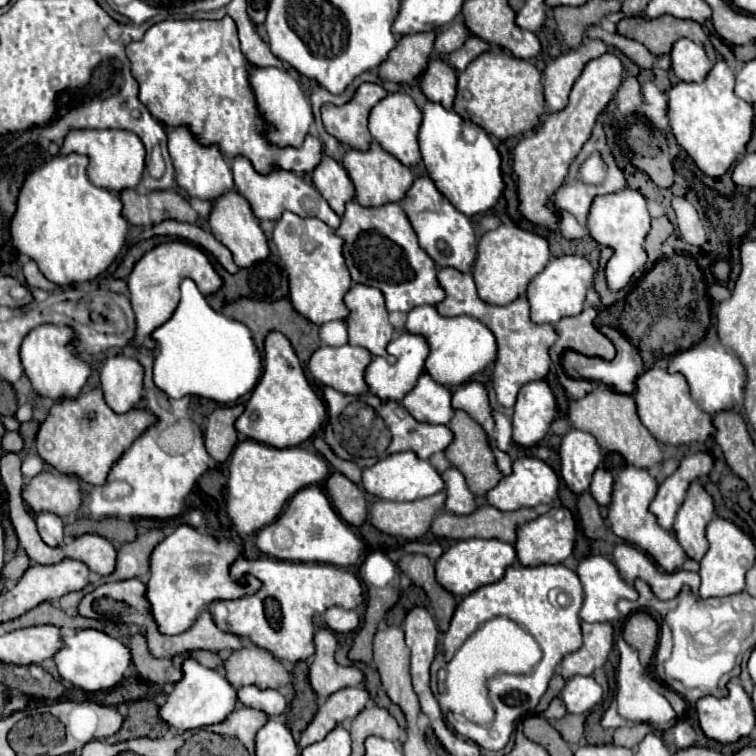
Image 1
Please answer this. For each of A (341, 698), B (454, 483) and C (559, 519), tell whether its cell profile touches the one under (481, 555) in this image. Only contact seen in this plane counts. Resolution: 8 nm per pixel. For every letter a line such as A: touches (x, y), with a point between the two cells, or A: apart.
A: apart
B: apart
C: touches (516, 553)

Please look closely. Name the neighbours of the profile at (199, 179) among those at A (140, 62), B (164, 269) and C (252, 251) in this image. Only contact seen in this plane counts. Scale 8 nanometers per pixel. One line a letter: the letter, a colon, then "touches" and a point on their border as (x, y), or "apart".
A: touches (201, 142)
B: apart
C: touches (222, 194)

